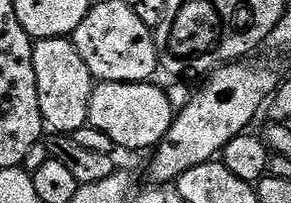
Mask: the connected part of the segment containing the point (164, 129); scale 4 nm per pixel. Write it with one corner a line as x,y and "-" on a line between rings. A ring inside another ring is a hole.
152,81
97,82
89,105
88,125
109,136
121,150
152,151
167,136
175,117
172,100
153,85

